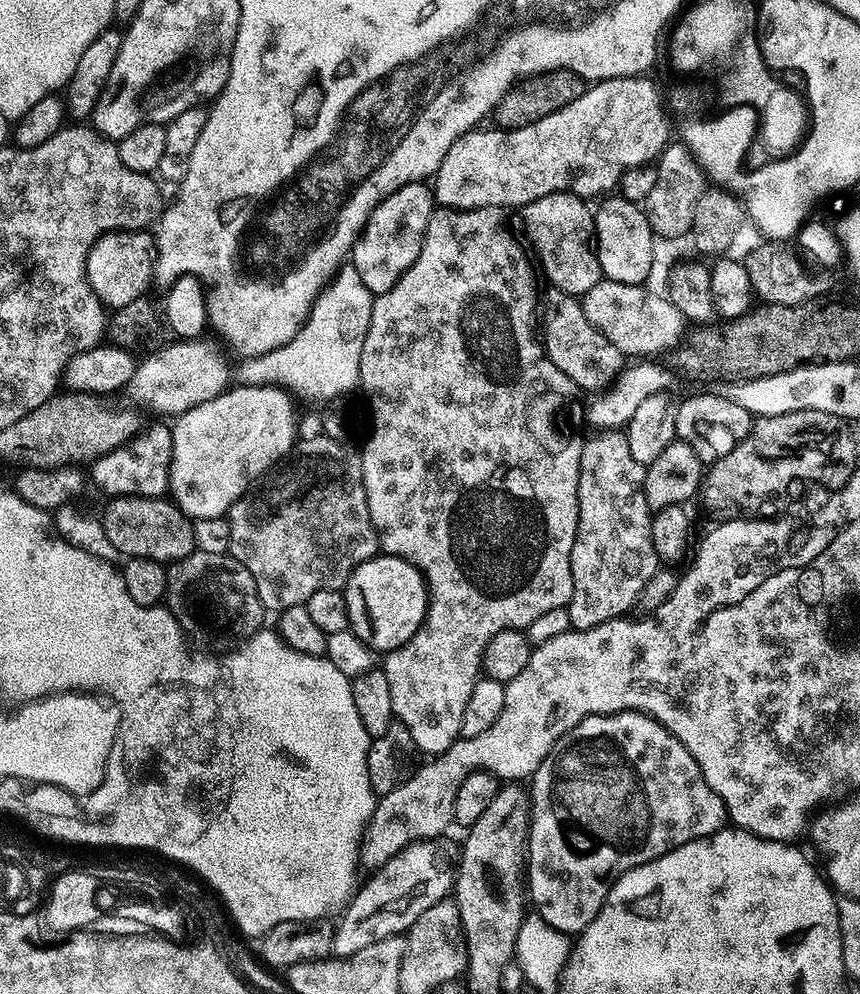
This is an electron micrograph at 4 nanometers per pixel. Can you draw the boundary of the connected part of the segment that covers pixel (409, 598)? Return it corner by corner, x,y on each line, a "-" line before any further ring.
377,554
362,562
362,566
358,566
354,574
350,574
342,591
346,598
346,614
350,614
349,629
355,636
362,638
362,642
366,642
373,653
387,654
395,648
401,648
424,625
424,616
428,612
428,585
425,584
420,570
402,558

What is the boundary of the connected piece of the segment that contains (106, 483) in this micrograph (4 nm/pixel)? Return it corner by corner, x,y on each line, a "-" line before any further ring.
167,423
164,424
158,424
150,430
145,429
121,448
110,450
110,454
93,460
90,465
91,483
93,480
108,498
163,497
169,491
168,479
172,466
172,430

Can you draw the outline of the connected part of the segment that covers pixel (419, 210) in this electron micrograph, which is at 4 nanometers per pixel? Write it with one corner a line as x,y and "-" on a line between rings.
424,182
407,184
398,190
394,190
394,194
390,194
384,200
381,200
376,209
372,211
370,218
364,224
363,232
356,239
356,244
351,250
350,267
358,270
358,278
362,278
366,290
370,290
373,297
386,294
386,290
393,288
398,282
398,278
402,278
402,274
406,274
406,270
410,270
410,266
414,266
418,254
422,254
422,246
426,238
426,226
430,222
433,211
434,192

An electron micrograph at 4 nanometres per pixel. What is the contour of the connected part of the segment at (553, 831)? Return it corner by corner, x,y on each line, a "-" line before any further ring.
615,712
612,716
587,716
582,722
578,722
578,726
574,726
574,730
566,733
553,746
550,754
530,777
530,807
532,825
528,831
527,842
527,895
530,897
531,907
542,919
550,922
550,926
554,926
554,930
569,934
579,934
584,931
586,926
590,926
590,922
594,922
594,918
602,910
614,882
618,878
622,878
622,874
626,874
626,870
634,870
634,866
642,866
686,842
706,838
710,834
719,832
726,824
726,809
722,798
718,798
718,794
714,794
714,790
710,790
698,762
694,762
694,758
690,754
690,750
686,750
686,746
682,746
682,742
678,742
678,738
674,738
674,734
670,734
670,730
666,730
657,720
641,712

